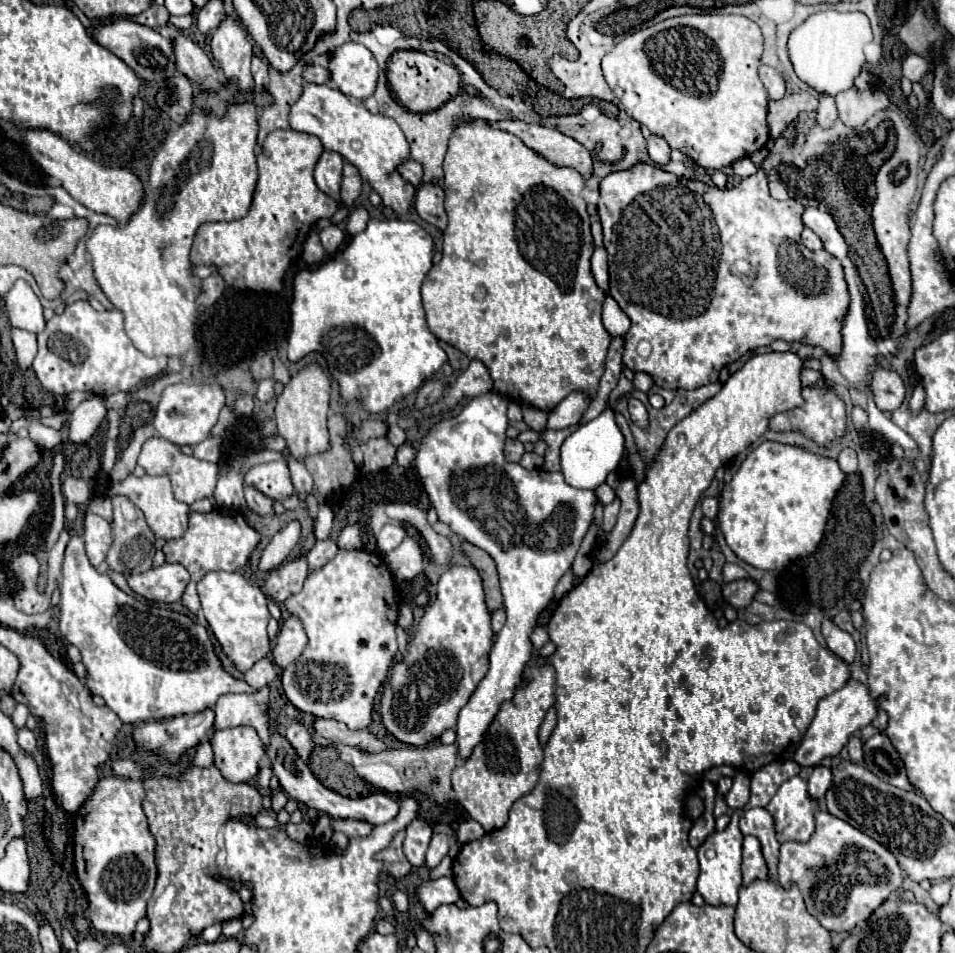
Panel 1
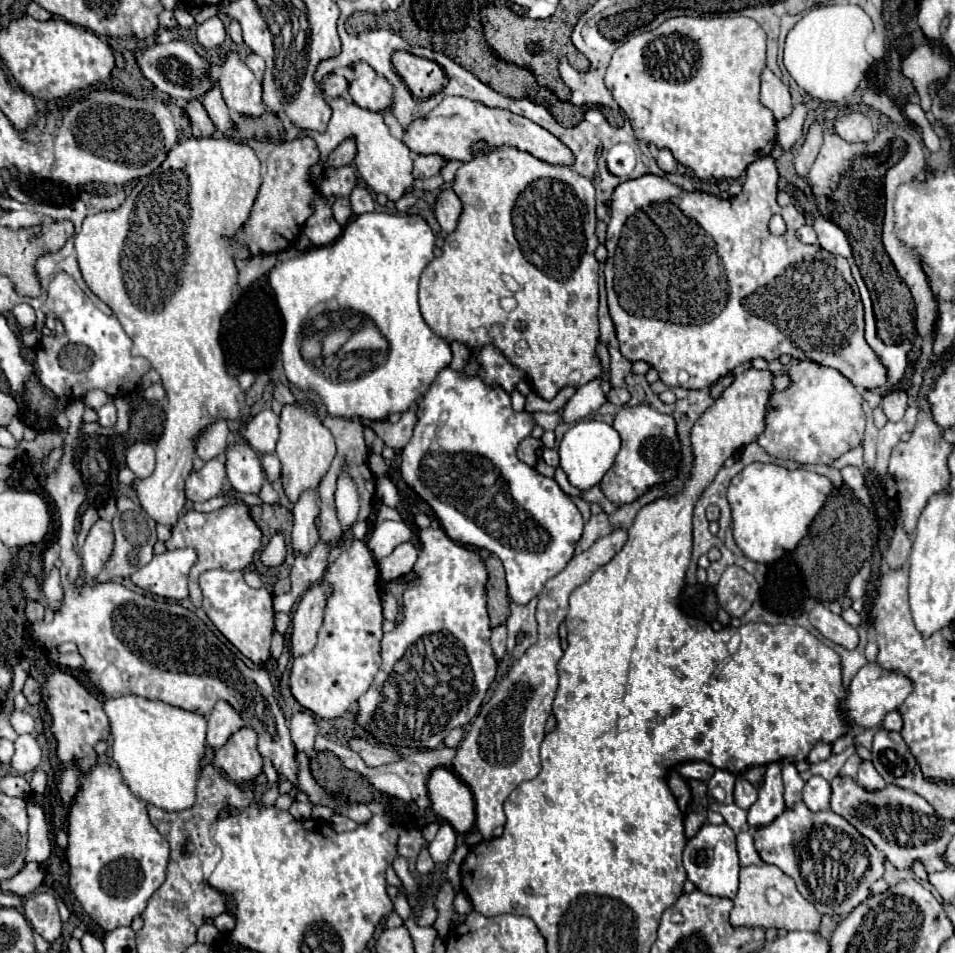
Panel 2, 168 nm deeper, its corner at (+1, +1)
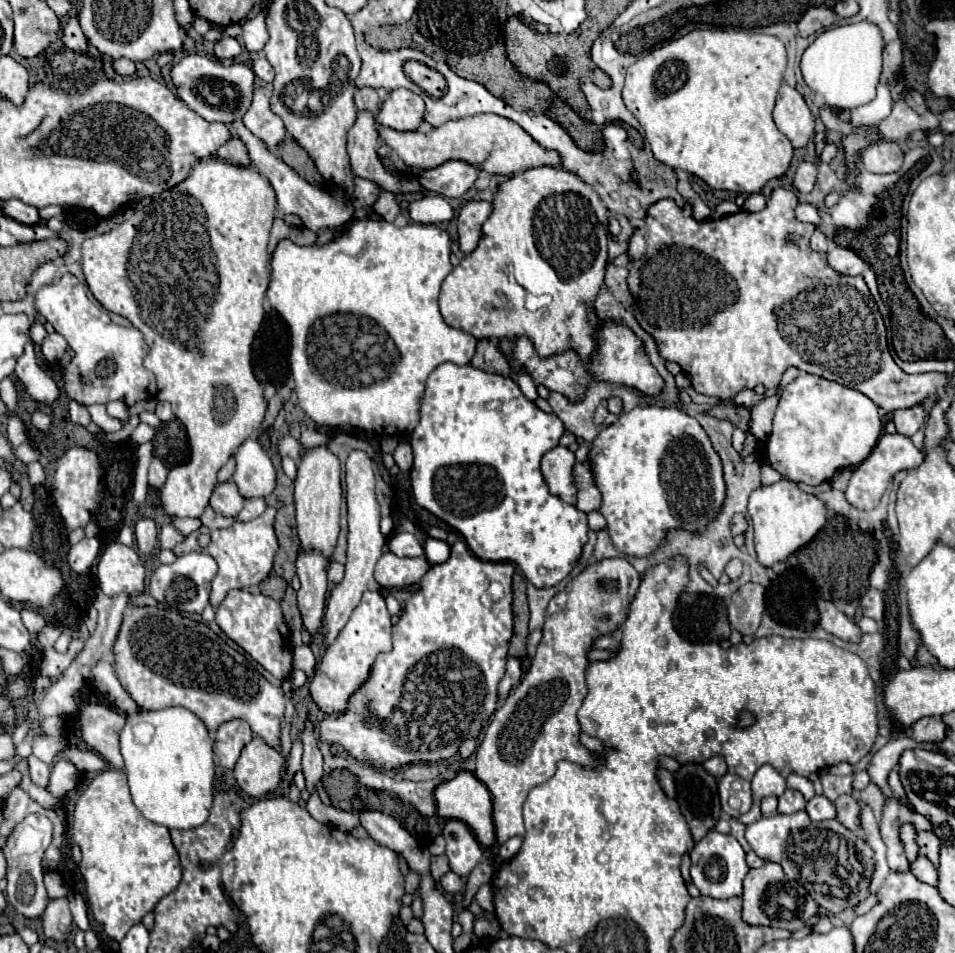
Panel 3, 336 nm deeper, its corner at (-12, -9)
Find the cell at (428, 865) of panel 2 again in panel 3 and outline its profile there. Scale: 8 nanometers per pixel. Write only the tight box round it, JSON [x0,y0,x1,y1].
[440,872,462,894]

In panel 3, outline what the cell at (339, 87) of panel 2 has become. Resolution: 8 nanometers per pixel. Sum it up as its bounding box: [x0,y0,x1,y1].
[354,88,384,114]

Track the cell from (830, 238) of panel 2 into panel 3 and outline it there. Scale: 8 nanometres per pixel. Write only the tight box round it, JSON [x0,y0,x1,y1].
[828,246,868,276]

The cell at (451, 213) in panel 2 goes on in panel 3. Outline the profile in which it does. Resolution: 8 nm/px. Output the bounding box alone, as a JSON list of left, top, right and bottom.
[458,202,492,254]

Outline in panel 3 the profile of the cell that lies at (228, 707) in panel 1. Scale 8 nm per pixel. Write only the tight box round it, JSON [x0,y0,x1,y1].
[214,720,252,770]

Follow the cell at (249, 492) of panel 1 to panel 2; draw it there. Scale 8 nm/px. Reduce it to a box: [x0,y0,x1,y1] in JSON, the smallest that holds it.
[225,442,265,494]

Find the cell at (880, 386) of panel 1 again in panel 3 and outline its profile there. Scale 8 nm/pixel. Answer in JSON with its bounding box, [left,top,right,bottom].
[892,406,924,436]

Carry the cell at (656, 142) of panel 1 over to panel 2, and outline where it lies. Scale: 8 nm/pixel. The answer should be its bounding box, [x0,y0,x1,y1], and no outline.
[656,148,677,173]

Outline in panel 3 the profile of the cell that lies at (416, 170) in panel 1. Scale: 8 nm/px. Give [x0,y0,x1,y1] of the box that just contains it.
[418,160,480,198]

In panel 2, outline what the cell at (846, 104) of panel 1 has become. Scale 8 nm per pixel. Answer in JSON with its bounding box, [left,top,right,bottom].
[835,110,875,142]

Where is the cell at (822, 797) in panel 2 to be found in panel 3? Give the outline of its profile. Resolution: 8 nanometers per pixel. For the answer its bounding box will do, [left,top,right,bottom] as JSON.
[806,796,836,822]

